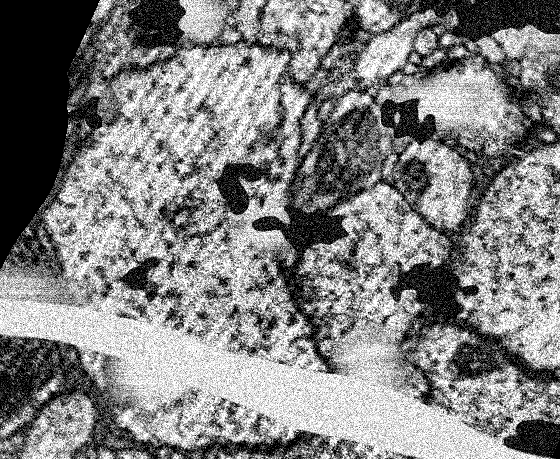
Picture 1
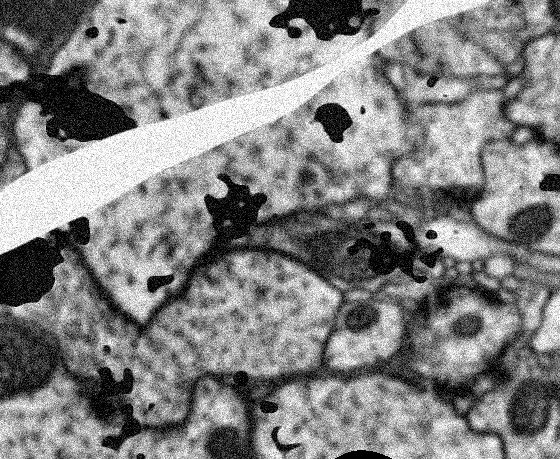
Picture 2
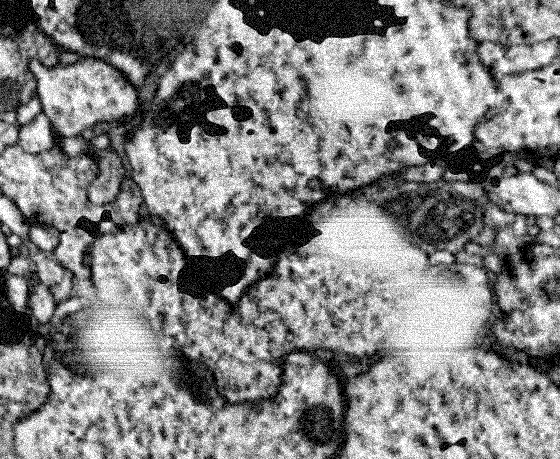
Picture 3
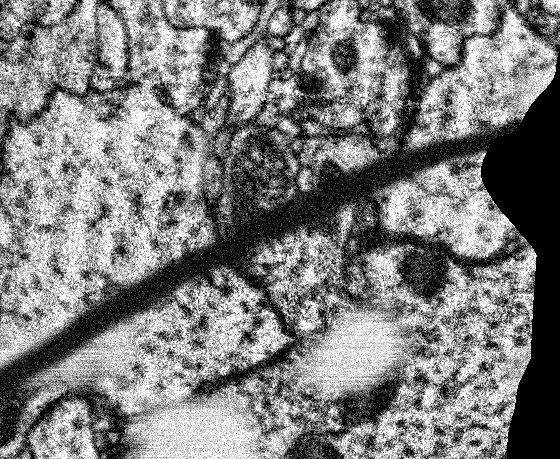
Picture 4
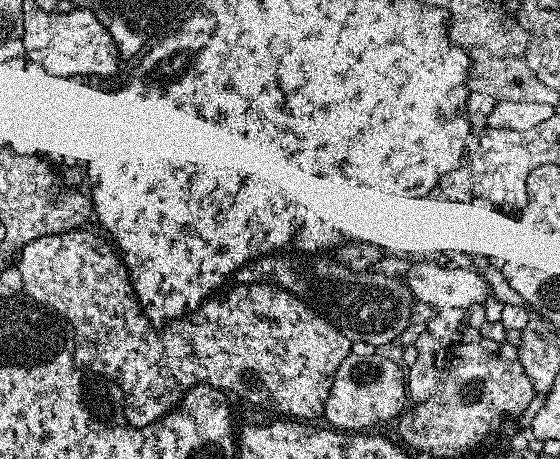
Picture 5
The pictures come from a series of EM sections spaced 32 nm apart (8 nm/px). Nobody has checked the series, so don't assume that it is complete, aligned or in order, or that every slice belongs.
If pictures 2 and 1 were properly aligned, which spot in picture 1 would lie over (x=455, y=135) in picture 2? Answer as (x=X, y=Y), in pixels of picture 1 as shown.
(x=297, y=5)

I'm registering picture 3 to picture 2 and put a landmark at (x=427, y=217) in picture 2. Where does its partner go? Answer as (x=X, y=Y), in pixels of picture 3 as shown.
(x=508, y=175)

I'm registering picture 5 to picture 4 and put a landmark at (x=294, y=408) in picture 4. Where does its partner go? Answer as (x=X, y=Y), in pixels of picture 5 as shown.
(x=97, y=318)

